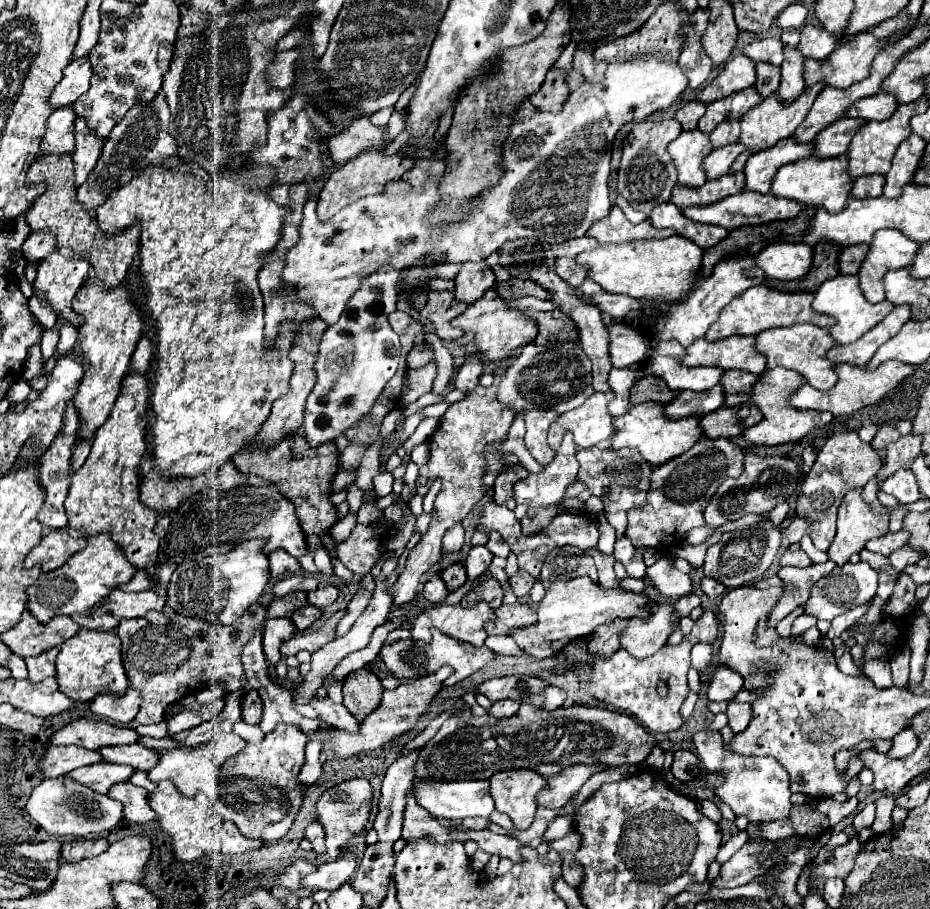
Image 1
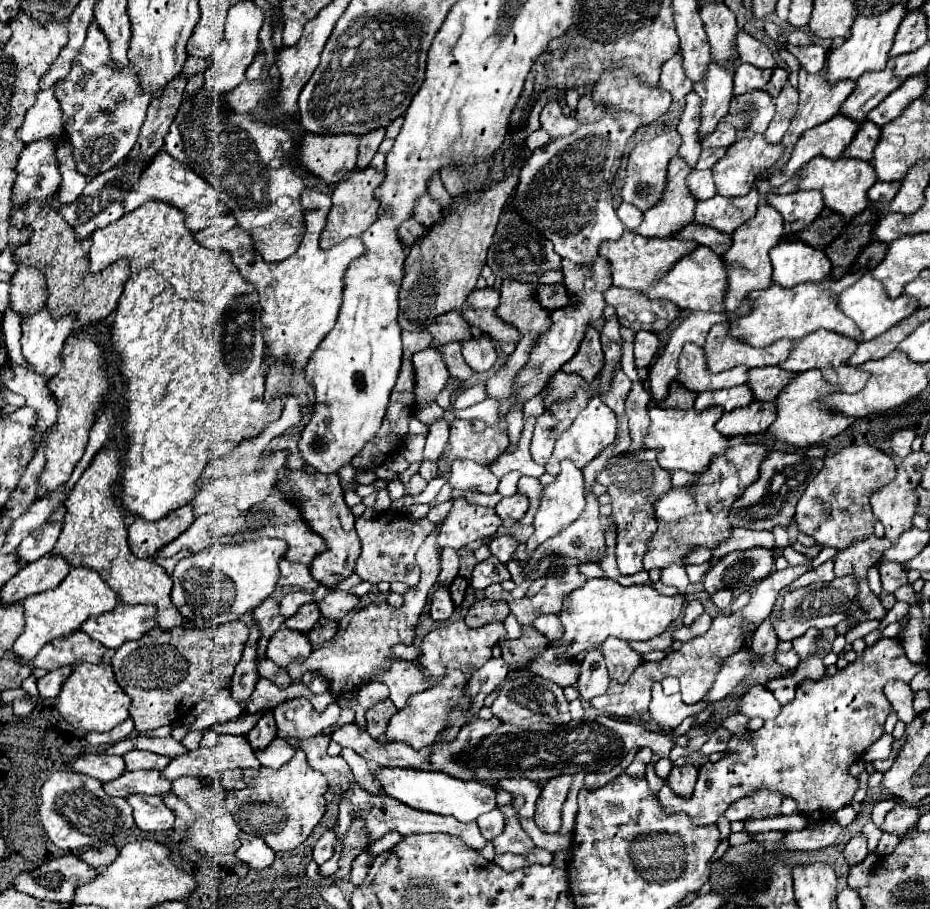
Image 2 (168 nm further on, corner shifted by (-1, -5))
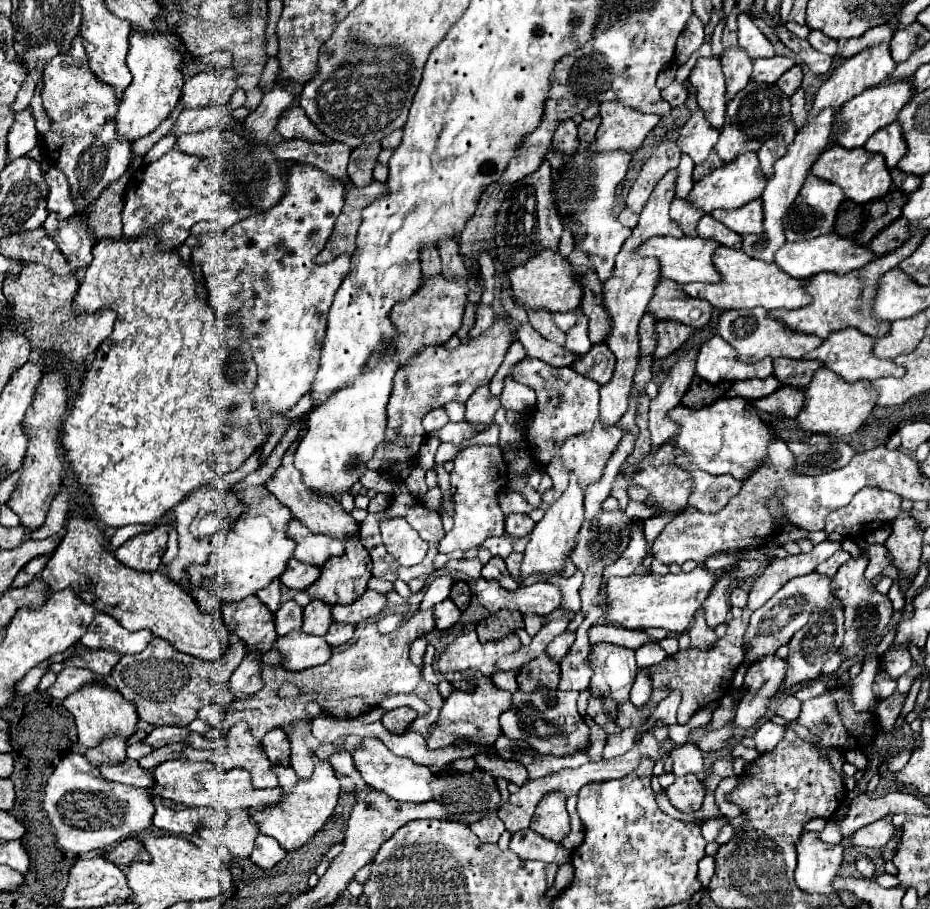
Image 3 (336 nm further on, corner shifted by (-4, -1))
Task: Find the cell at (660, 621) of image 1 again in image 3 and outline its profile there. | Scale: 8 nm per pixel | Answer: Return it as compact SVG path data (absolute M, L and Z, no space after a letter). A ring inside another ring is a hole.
M598 643L592 647L592 685L588 687L592 697L598 699L614 699L618 705L628 701L630 687L636 677L636 659L634 651L610 645L610 643Z

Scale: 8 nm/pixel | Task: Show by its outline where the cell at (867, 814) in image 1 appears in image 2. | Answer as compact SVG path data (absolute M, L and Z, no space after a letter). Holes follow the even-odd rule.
M863 831L855 833L849 839L849 843L845 845L843 855L845 855L845 859L847 859L849 865L857 865L857 863L861 863L867 857L867 837L865 837Z

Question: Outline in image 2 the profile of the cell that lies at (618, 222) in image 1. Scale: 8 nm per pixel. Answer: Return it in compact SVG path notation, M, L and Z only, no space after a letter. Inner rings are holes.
M625 231L623 237L617 239L617 241L601 243L599 255L607 257L611 261L613 285L639 291L639 289L645 289L645 287L653 285L653 281L659 279L677 259L681 259L683 255L693 251L697 245L699 243L693 240L673 239L673 237L665 237L665 239L641 237L635 231Z

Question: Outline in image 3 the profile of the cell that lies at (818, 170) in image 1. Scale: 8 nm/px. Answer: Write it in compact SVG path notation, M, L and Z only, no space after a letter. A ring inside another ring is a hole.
M832 145L816 159L816 163L812 165L812 173L816 177L822 177L830 183L840 185L846 199L852 199L860 205L876 201L892 189L892 177L890 177L888 167L884 165L884 157L880 157L876 153L868 153L864 147L850 151L850 149L844 149L840 145Z

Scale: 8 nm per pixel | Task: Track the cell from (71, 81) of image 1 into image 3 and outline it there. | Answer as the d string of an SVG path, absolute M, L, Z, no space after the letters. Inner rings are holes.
M28 109L16 113L14 125L8 131L8 161L14 161L16 157L26 155L38 143L40 143L40 135L34 127L34 119L28 113Z

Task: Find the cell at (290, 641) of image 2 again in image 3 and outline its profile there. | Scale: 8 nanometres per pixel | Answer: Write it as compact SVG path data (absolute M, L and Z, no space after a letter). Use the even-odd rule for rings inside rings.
M294 631L276 639L276 649L282 653L282 667L288 671L302 671L324 665L332 657L332 647L324 637Z

